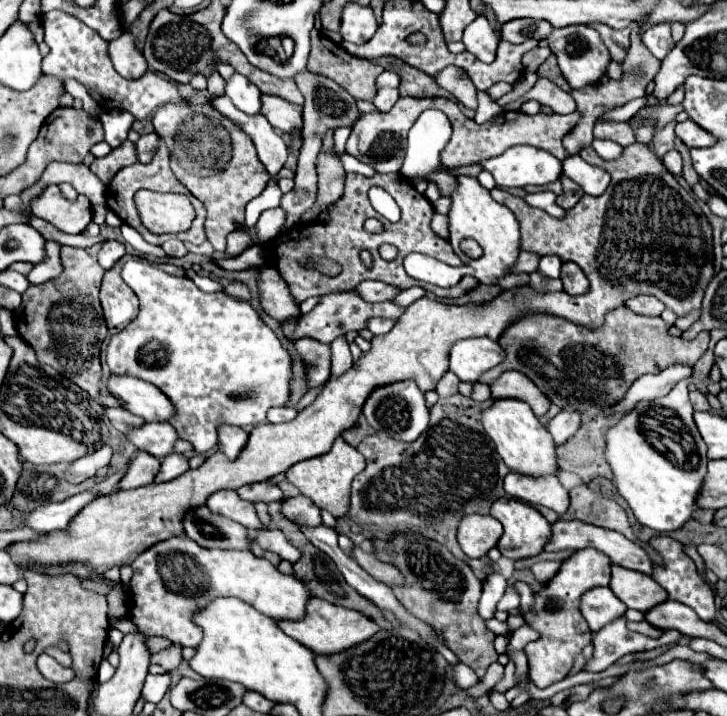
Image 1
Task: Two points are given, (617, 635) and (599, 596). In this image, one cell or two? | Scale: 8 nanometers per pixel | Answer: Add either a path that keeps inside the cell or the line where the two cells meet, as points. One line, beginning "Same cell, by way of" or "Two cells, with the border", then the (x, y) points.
Two cells, with the border (593, 633), (600, 631), (610, 621), (624, 616)

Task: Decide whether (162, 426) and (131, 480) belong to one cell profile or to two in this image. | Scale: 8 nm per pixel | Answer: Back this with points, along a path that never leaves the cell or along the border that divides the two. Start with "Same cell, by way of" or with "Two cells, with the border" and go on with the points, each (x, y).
Two cells, with the border (138, 452), (146, 452), (150, 455), (153, 455), (154, 457), (162, 459)

